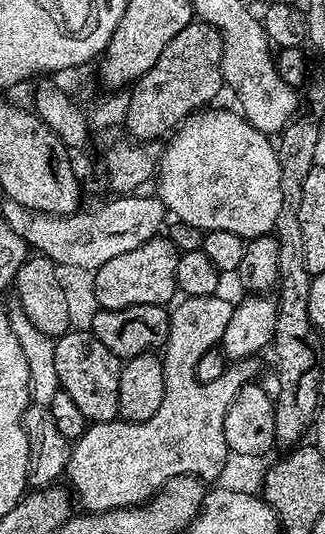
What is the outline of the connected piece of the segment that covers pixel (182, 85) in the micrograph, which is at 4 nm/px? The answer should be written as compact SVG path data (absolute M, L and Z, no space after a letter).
M200 20L181 30L161 52L161 57L136 81L128 95L124 127L140 142L155 142L166 137L195 111L212 105L224 89L221 54L223 39L215 27Z

